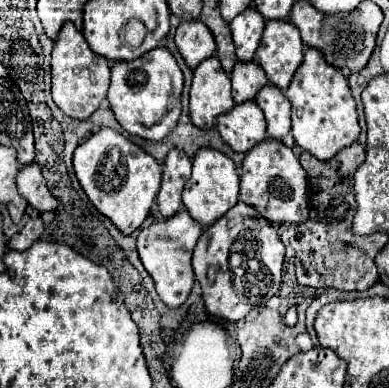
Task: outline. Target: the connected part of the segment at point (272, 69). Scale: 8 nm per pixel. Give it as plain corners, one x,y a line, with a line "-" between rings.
271,20
265,24
255,62
265,70
269,82
285,90
303,62
303,40
299,30
287,20

